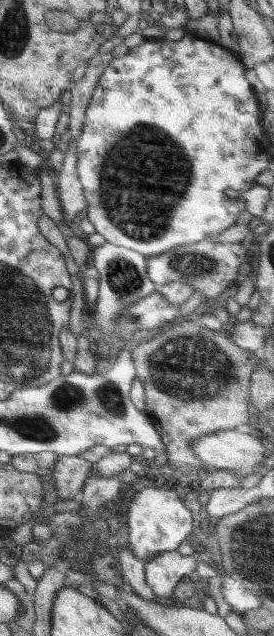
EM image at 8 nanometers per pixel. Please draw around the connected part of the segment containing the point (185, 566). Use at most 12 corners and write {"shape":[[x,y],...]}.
{"shape":[[158,553],[145,563],[156,595],[172,597],[182,579],[195,576],[194,554]]}

